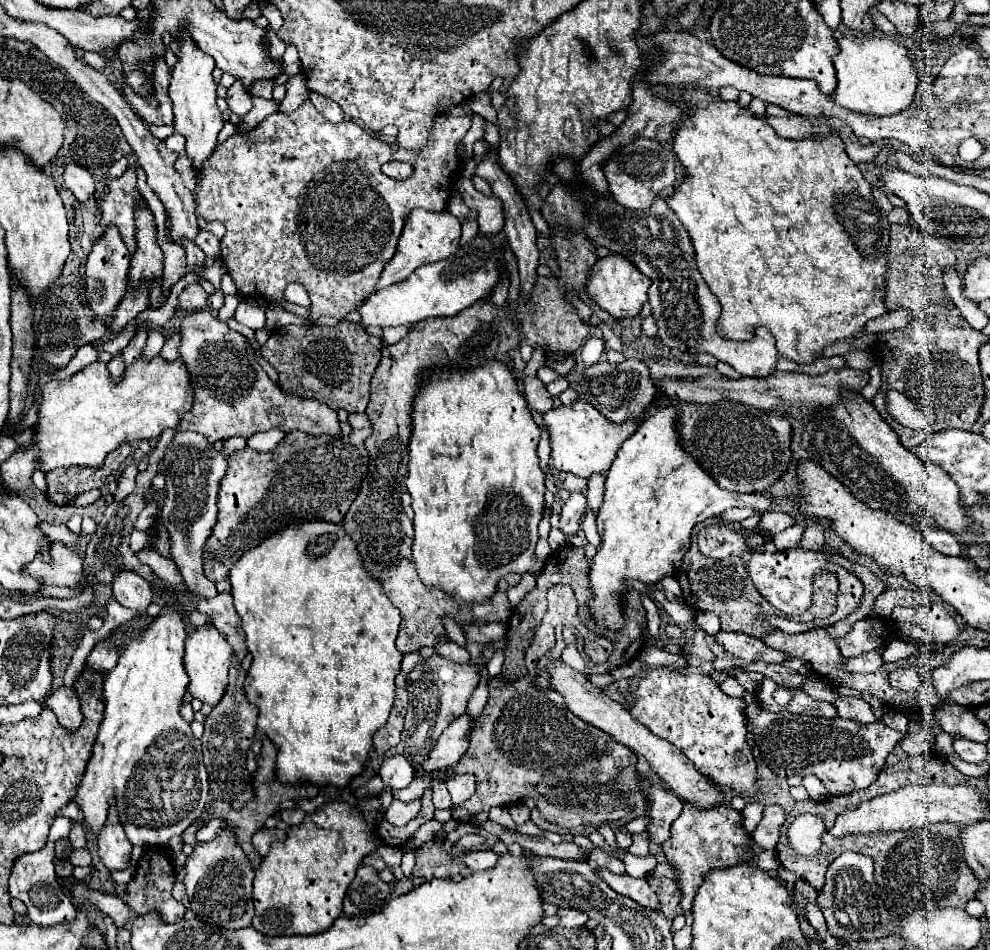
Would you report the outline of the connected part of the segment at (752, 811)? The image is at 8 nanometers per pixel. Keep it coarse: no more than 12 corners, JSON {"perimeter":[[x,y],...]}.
{"perimeter":[[748,803],[744,807],[744,829],[752,833],[762,817],[762,803]]}

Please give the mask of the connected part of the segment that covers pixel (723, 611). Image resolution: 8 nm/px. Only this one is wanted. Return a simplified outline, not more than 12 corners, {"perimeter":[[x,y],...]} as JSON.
{"perimeter":[[690,549],[676,571],[682,599],[716,613],[724,631],[762,639],[779,610],[758,593],[740,557]]}

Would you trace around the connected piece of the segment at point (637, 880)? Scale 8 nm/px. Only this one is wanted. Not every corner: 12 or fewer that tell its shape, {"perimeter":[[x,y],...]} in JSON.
{"perimeter":[[598,873],[614,891],[636,899],[642,907],[658,909],[658,897],[646,877]]}

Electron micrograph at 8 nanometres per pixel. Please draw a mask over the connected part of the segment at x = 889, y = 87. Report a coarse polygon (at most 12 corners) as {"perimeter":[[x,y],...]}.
{"perimeter":[[844,37],[832,59],[840,107],[894,115],[918,75],[904,45]]}

